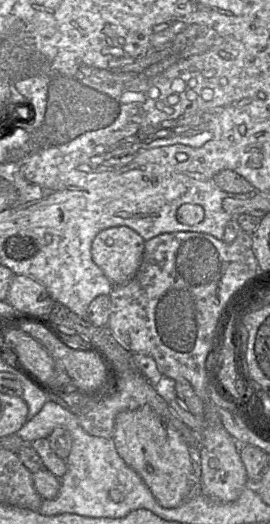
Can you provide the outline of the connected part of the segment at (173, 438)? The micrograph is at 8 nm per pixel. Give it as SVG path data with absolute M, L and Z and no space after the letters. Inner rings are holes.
M149 407L117 414L113 442L124 462L145 482L158 503L176 508L200 493L201 468L182 436Z

